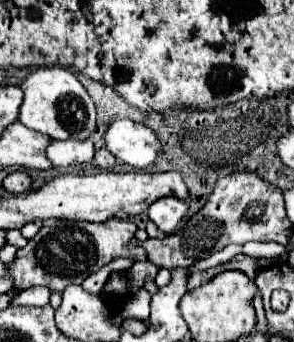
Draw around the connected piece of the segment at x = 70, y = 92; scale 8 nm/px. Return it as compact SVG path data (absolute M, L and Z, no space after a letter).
M37 68L25 76L19 88L23 90L23 104L19 108L17 120L23 126L47 134L53 140L85 140L95 130L95 104L73 72L65 68Z

